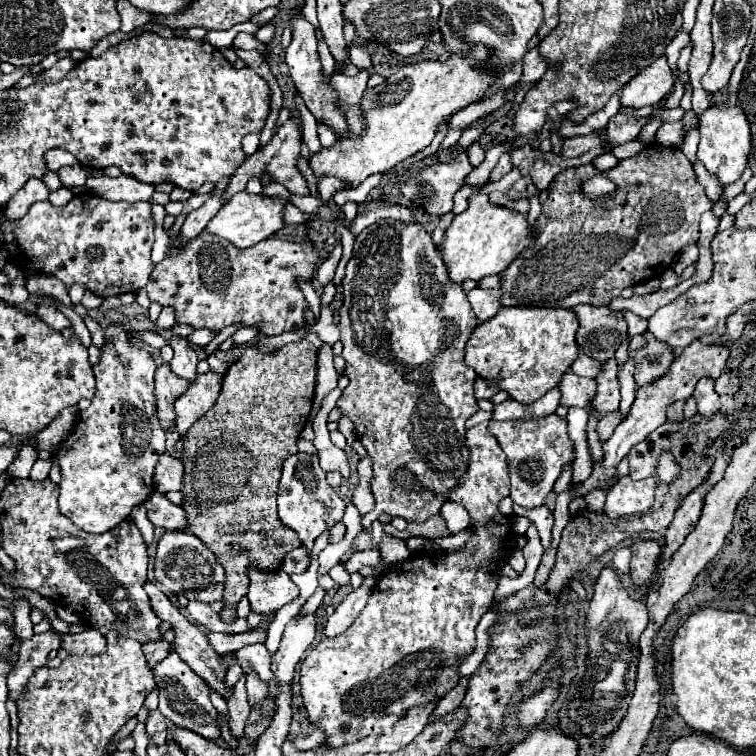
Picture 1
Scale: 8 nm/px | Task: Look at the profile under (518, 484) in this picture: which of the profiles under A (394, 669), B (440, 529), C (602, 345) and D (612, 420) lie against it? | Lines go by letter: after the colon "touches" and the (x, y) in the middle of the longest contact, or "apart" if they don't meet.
A: touches (504, 455)
B: apart
C: apart
D: apart

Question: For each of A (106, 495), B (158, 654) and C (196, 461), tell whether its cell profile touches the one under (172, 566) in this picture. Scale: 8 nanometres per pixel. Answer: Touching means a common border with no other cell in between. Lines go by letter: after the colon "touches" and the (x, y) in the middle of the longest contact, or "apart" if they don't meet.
A: apart
B: apart
C: touches (215, 556)

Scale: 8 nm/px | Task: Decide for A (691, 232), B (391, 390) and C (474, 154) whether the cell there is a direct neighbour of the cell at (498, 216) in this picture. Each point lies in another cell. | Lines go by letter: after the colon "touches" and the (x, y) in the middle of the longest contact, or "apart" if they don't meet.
A: touches (524, 248)
B: touches (446, 267)
C: apart

